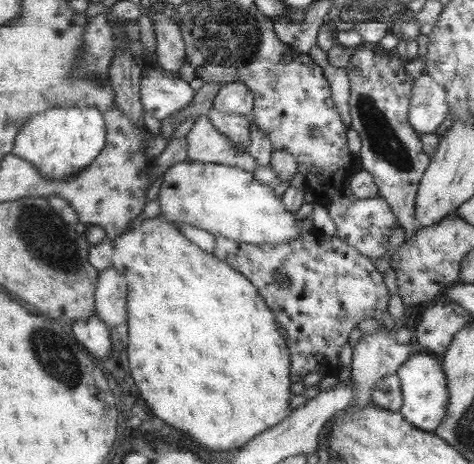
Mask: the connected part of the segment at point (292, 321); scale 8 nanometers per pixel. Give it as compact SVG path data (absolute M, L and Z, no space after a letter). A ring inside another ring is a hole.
M313 229L289 243L264 244L263 246L231 240L219 234L215 234L215 239L217 242L215 242L214 255L246 275L258 287L259 293L267 301L271 311L275 313L275 320L282 330L283 337L287 339L287 345L291 351L293 383L302 381L311 372L320 372L322 376L338 376L345 373L339 363L339 354L341 354L341 348L347 344L351 332L357 328L361 320L374 318L385 327L395 326L395 320L391 318L387 310L391 292L385 284L385 276L375 268L374 262L371 262L367 255L363 255L357 248L336 235L329 236L318 229ZM279 272L291 278L291 285L285 286L279 283L279 277L277 277Z

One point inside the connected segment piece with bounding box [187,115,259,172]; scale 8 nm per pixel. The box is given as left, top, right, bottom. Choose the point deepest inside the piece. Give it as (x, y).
(206, 144)

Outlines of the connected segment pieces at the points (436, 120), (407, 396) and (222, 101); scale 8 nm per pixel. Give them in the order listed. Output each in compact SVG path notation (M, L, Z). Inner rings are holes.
M427 73L417 78L411 99L410 123L421 136L436 136L437 128L445 122L450 113L450 103L447 102L446 88L438 84Z
M418 350L399 368L398 375L402 380L404 394L404 405L400 410L403 416L419 429L435 432L447 417L447 409L451 403L449 380L443 368L442 357Z
M241 82L225 85L214 99L215 110L225 112L225 114L239 114L251 117L255 104L255 95Z

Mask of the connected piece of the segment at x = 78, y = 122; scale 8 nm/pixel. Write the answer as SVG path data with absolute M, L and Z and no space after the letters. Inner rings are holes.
M65 106L37 114L17 136L13 155L35 164L49 180L71 180L89 168L107 147L106 117L93 106Z

